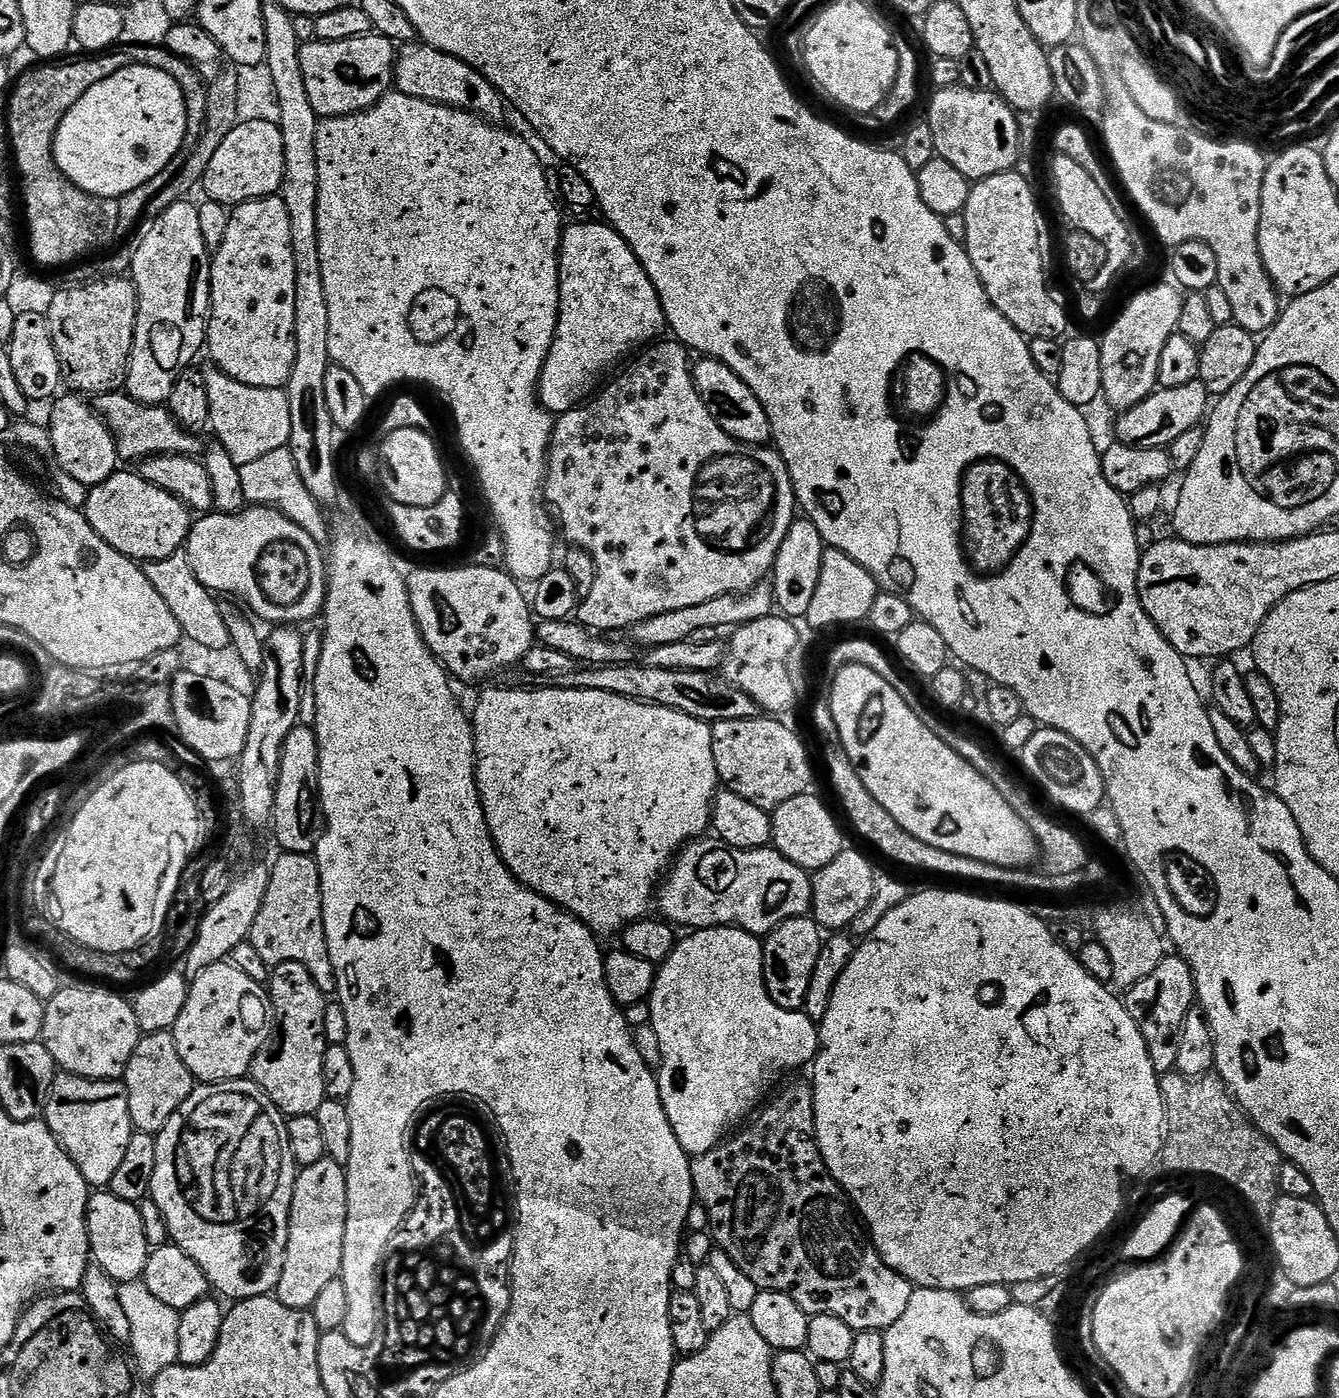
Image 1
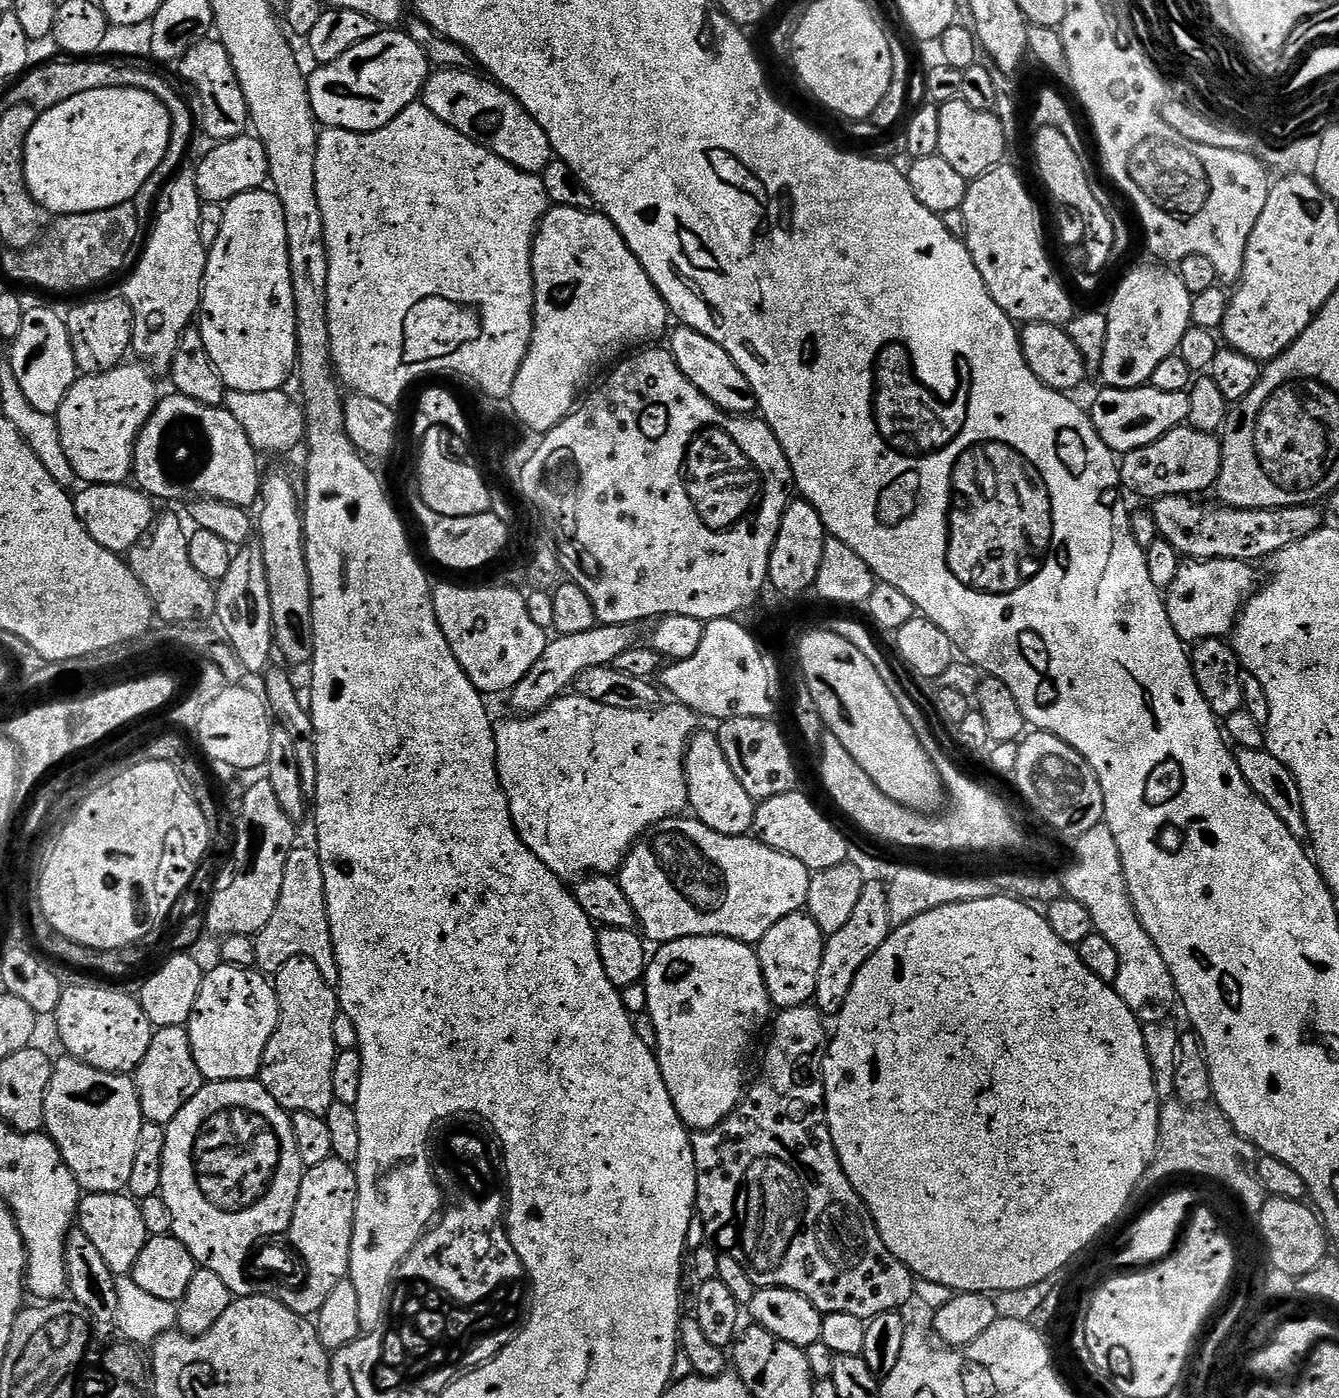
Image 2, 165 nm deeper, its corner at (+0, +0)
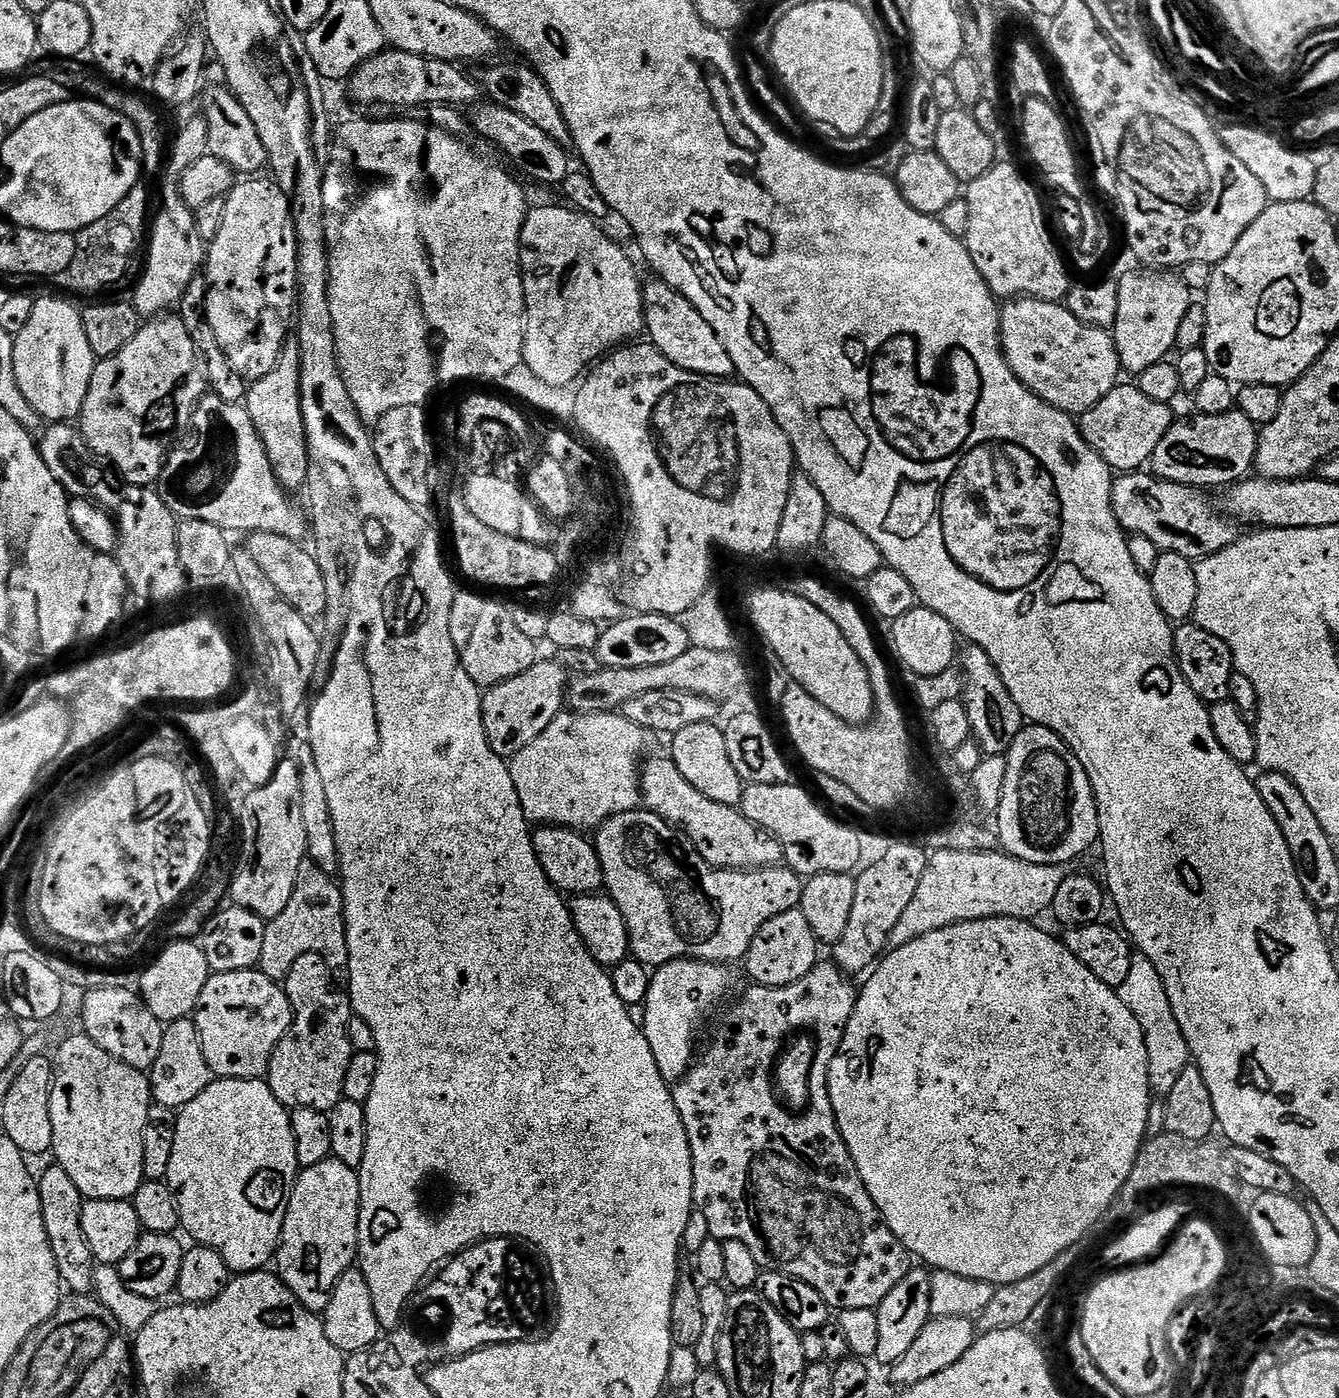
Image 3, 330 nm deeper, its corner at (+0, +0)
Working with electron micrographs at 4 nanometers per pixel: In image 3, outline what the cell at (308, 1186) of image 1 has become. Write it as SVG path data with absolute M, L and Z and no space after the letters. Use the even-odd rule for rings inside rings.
M329 1158L297 1175L280 1235L280 1247L274 1257L274 1268L306 1310L323 1314L334 1294L334 1286L338 1286L338 1278L357 1263L359 1217L360 1178L357 1169Z

